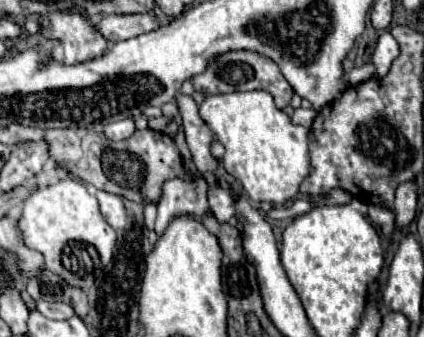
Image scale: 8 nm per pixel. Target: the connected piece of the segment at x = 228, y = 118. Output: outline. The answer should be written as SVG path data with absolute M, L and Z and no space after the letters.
M254 90L254 92L232 92L232 94L216 94L206 96L200 104L200 118L210 126L214 136L224 144L226 154L222 164L228 174L232 174L240 184L246 196L252 202L270 202L274 206L284 206L290 202L302 184L302 180L310 172L310 158L308 158L308 128L298 126L290 120L290 116L276 108L274 98L268 92Z

